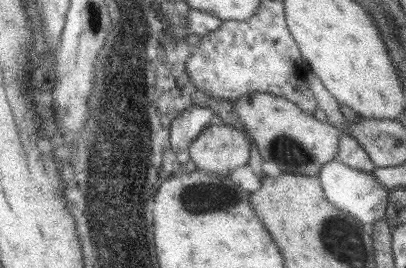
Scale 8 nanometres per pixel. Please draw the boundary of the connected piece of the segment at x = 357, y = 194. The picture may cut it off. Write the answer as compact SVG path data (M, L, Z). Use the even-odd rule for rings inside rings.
M331 160L321 167L318 177L322 180L327 198L337 207L350 212L367 226L386 216L388 207L388 188L385 188L372 172L361 171L347 166L343 161Z

